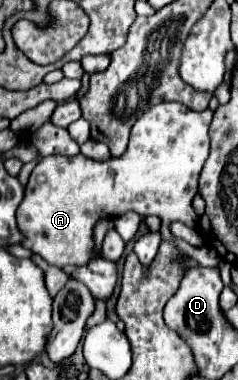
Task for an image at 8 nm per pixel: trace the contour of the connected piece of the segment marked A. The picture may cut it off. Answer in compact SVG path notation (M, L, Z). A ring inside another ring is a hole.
M160 103L148 109L132 127L132 139L124 155L110 157L108 161L94 161L84 157L82 153L74 157L64 155L50 155L44 157L32 171L30 181L26 185L24 199L16 211L18 229L24 235L22 245L38 255L42 255L50 265L56 267L72 267L84 265L90 261L92 253L92 229L100 219L114 219L126 211L136 211L140 215L156 215L162 219L160 235L162 240L173 241L188 257L191 257L204 267L216 267L222 258L213 247L195 248L187 242L178 239L170 233L172 221L182 221L188 227L194 227L198 217L192 207L192 199L198 193L198 177L208 157L210 139L208 139L208 125L212 121L210 109L206 111L192 111L180 103Z

